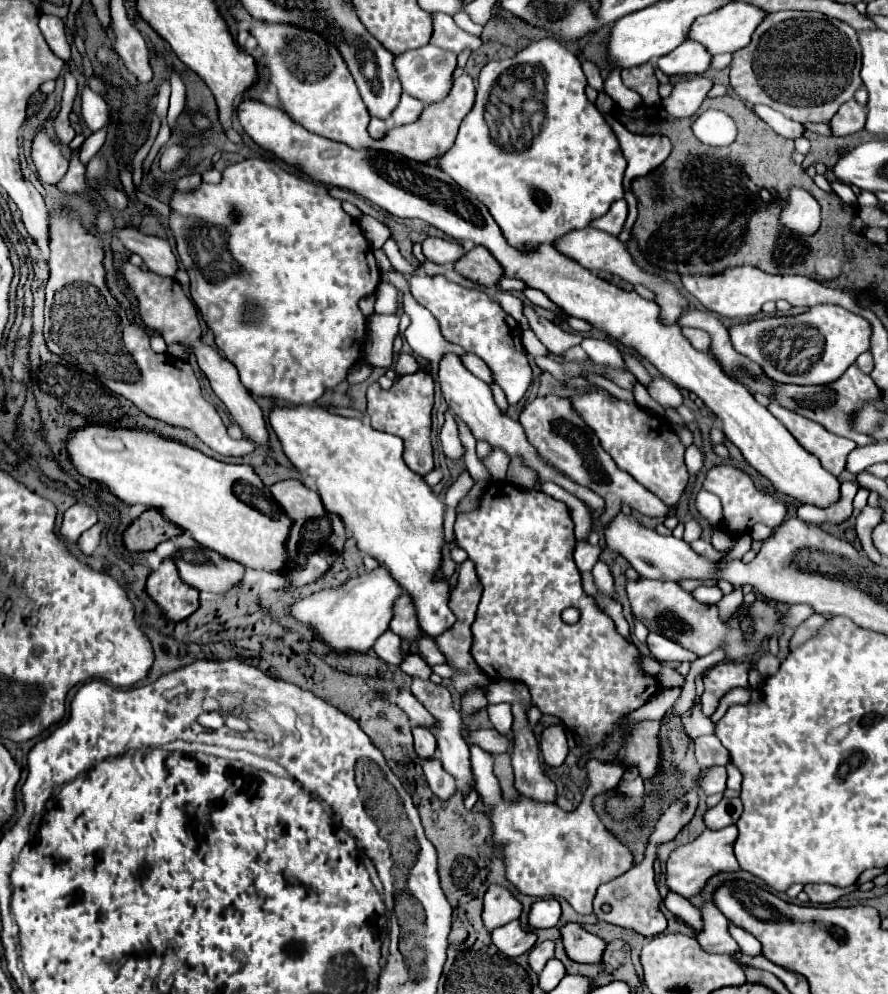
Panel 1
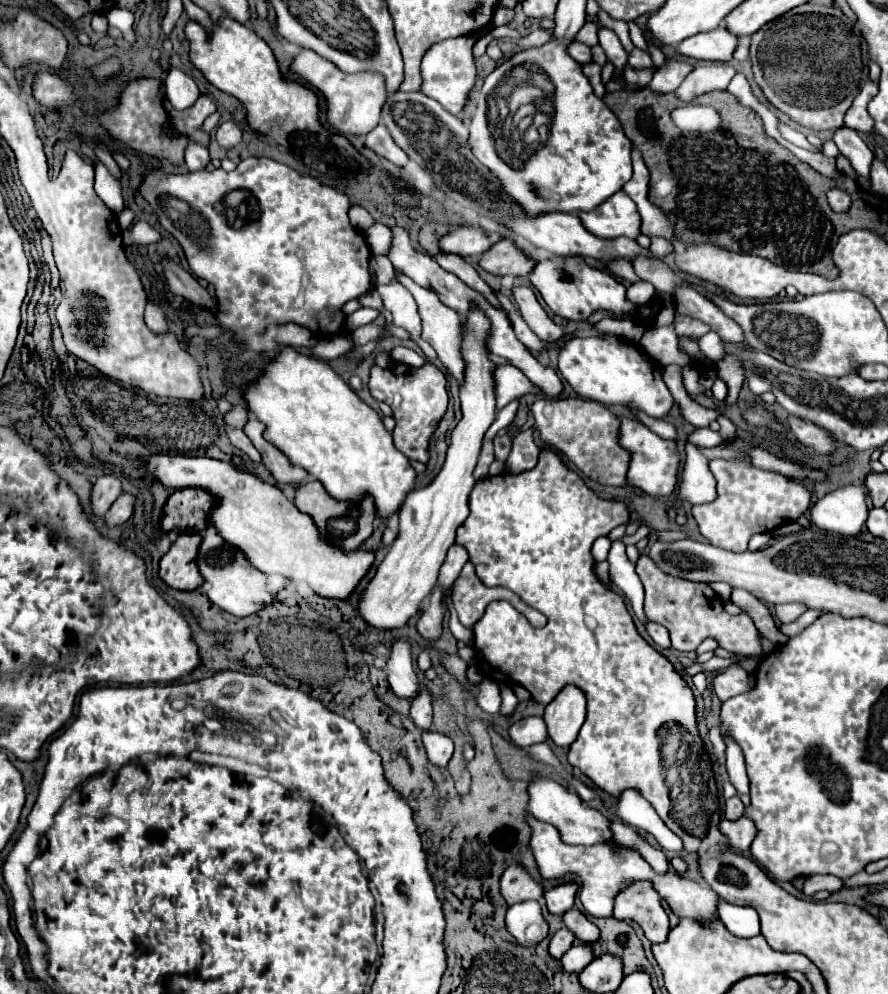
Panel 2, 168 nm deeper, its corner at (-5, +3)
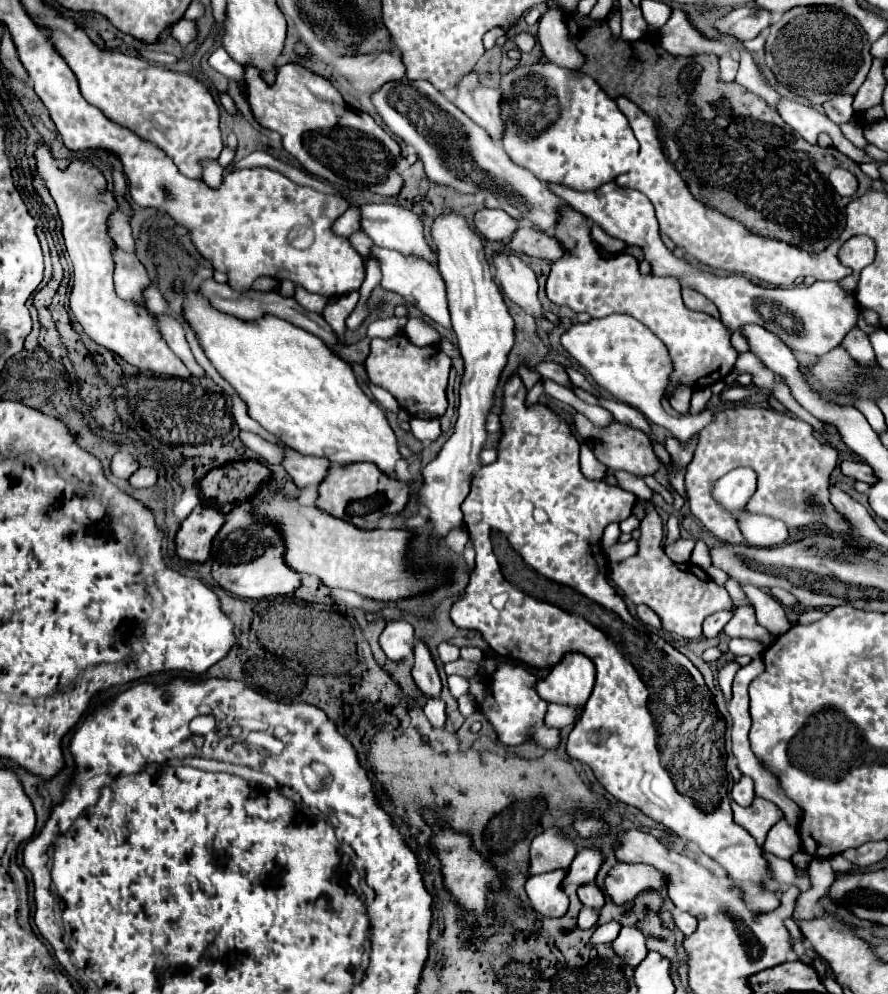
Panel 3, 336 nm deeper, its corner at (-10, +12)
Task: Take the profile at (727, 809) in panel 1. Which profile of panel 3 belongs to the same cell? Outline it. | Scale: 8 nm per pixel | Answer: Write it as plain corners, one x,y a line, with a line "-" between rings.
743,776
743,778
733,786
731,796
733,796
733,800
735,800
739,806
751,806
751,802
753,802
753,798
755,798
753,780

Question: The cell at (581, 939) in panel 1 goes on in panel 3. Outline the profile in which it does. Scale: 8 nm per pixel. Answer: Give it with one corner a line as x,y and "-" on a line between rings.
591,884
589,886
581,886
577,890
577,896
579,896
583,906
593,908
593,910
601,910
603,904
605,904
605,894
597,886
591,886

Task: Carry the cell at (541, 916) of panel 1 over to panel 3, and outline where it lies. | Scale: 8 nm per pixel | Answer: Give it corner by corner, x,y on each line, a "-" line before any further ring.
585,848
585,850
577,852
577,856
575,856
575,860
573,860
561,888
565,890
571,884
575,884
575,886
591,884
595,880
595,874
597,874
601,862
603,862
603,856
595,848

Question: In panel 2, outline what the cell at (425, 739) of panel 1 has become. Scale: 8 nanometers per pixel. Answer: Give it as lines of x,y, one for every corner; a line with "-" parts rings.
422,687
416,699
412,699
410,717
420,729
430,729
430,723
432,723
432,691
430,689

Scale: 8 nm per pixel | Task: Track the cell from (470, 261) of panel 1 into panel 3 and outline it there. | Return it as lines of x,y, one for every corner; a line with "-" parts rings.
521,226
515,230
513,238
505,244
511,252
515,254
527,254
531,258
541,258
541,260
557,260
561,254
561,246
557,246
557,240
551,238
549,234
541,234
539,230
533,230
529,226

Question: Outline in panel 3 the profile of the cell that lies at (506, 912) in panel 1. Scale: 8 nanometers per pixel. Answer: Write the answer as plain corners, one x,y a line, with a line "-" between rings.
547,830
531,842
529,850
529,878
535,874
567,870
573,862
577,850
573,842
565,840
557,830

